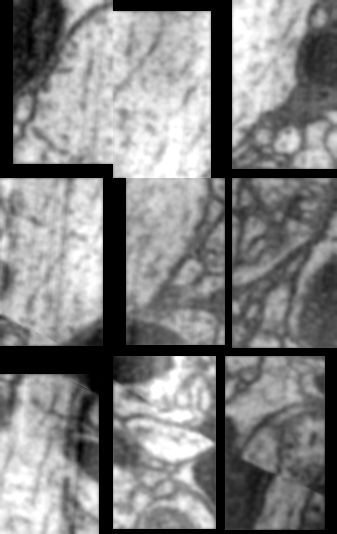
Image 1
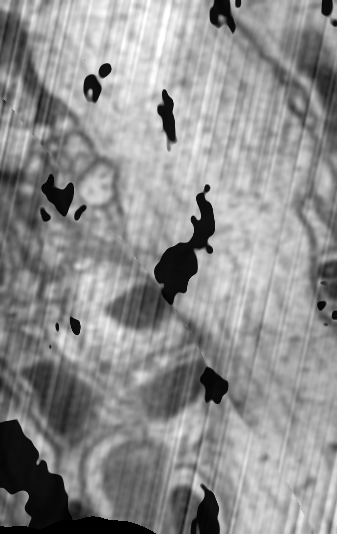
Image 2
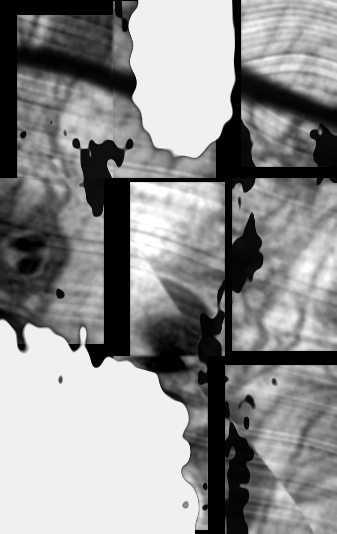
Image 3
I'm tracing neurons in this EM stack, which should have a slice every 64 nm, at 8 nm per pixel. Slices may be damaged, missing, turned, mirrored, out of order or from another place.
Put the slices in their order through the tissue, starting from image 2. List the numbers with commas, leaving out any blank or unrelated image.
2, 1, 3

